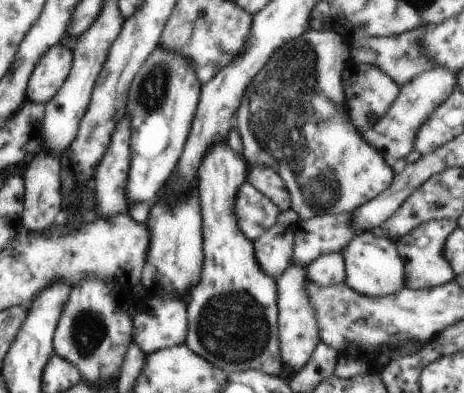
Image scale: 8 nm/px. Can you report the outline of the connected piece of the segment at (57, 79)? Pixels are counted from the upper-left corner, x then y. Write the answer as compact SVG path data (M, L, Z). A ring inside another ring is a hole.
M58 43L40 58L27 83L25 97L30 101L46 103L60 91L72 67L72 49L68 47Z

